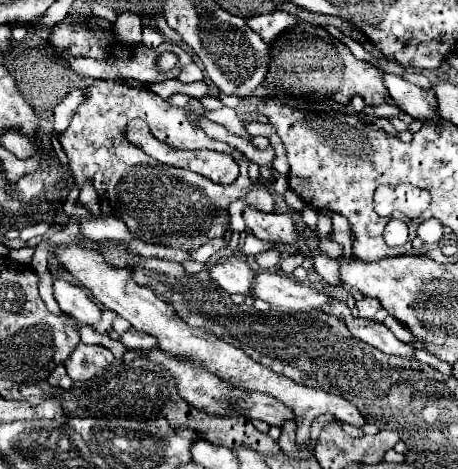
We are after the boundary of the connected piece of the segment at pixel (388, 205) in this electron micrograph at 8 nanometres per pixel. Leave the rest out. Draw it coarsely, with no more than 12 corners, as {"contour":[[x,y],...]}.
{"contour":[[380,185],[378,215],[420,217],[430,193],[414,185]]}

